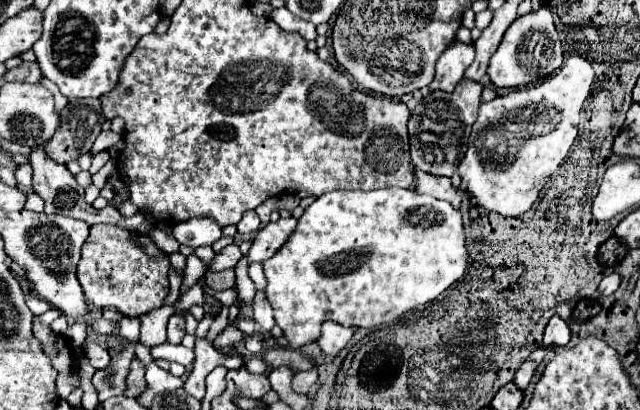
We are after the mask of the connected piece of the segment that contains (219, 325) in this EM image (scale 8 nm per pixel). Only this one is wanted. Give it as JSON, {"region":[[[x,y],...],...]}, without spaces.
{"region":[[[222,308],[222,310],[220,310],[220,314],[214,318],[214,322],[212,322],[210,330],[208,330],[206,340],[208,340],[210,344],[214,344],[214,338],[216,338],[220,332],[224,332],[224,330],[226,330],[226,326],[228,326],[228,310],[226,310],[226,308]]]}

